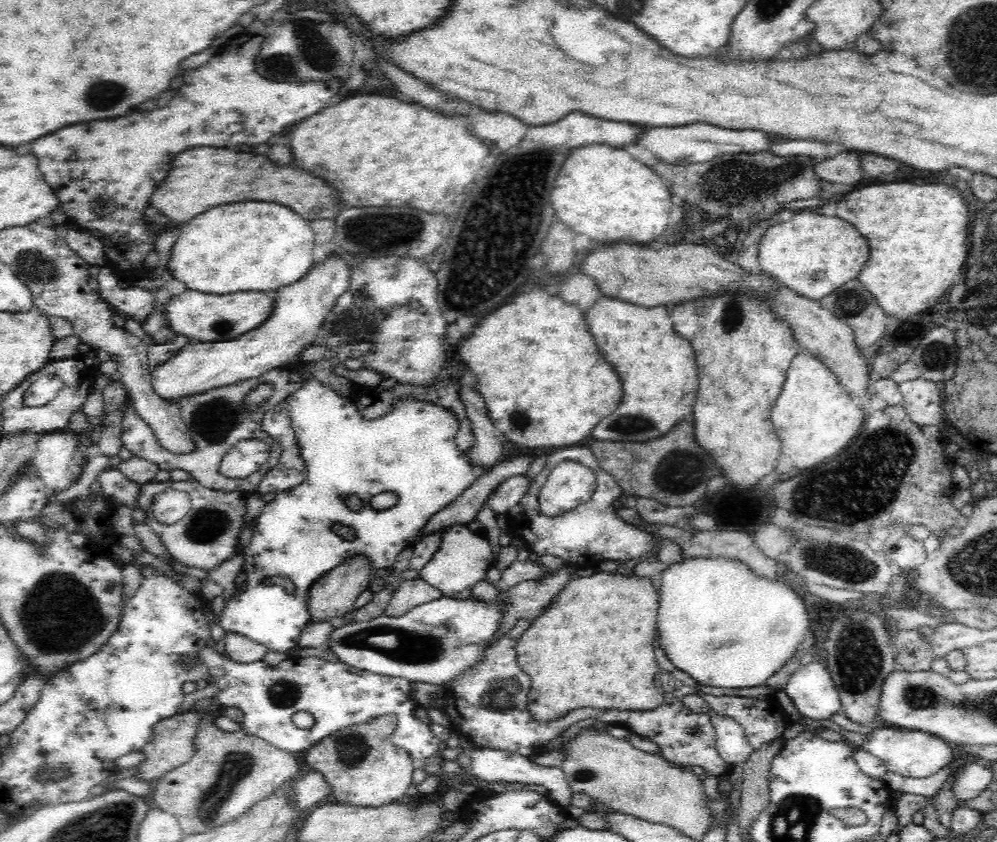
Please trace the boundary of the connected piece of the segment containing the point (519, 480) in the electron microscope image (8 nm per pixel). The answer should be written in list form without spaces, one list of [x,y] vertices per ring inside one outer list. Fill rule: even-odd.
[[[526,475],[504,478],[496,484],[494,490],[490,490],[488,498],[482,502],[482,508],[489,508],[496,516],[508,514],[509,510],[527,494],[530,486],[530,480]]]

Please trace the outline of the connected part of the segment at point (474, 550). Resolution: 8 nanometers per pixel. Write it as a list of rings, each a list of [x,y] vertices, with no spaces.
[[[453,524],[440,534],[440,548],[428,562],[418,571],[417,577],[434,588],[440,589],[443,596],[452,599],[472,597],[474,585],[486,578],[488,570],[495,566],[496,552],[483,531],[470,529],[468,524]]]

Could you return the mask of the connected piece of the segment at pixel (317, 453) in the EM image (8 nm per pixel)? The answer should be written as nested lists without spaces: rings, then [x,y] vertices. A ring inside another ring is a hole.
[[[307,377],[303,387],[292,392],[286,402],[289,404],[292,431],[307,468],[307,479],[294,488],[278,492],[272,501],[263,506],[252,528],[250,545],[243,549],[245,563],[242,570],[247,579],[243,587],[236,594],[232,594],[224,612],[215,623],[221,633],[242,634],[266,646],[272,652],[288,654],[299,644],[300,634],[309,624],[311,614],[308,608],[308,588],[311,588],[316,580],[344,560],[356,555],[368,557],[375,573],[379,569],[391,568],[396,556],[410,547],[416,536],[420,535],[420,530],[427,524],[428,519],[454,502],[482,475],[490,471],[494,464],[486,467],[470,462],[468,455],[455,445],[455,434],[459,428],[456,415],[448,409],[425,404],[424,401],[402,400],[396,404],[396,408],[388,412],[388,416],[384,415],[384,418],[378,420],[366,420],[354,408],[354,404],[359,403],[348,398],[341,387],[329,381]],[[340,400],[344,404],[344,410],[340,410],[338,406]],[[382,492],[395,493],[399,498],[398,502],[386,509],[374,509],[370,500]],[[344,494],[355,494],[362,500],[364,508],[358,512],[348,509],[344,503]],[[334,522],[353,528],[354,539],[342,539],[334,533],[331,530]],[[274,577],[288,578],[294,584],[294,592],[286,592],[286,588],[272,582],[271,579]]]

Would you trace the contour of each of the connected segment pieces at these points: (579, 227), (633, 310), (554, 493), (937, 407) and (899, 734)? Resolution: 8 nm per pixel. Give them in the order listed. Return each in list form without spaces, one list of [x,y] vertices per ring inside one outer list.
[[[586,146],[578,148],[568,156],[557,173],[551,193],[550,203],[554,207],[556,220],[562,220],[578,234],[588,234],[598,242],[620,242],[620,240],[636,240],[640,244],[656,240],[668,226],[670,210],[672,210],[672,194],[670,184],[650,166],[634,160],[626,150],[610,146]]]
[[[600,298],[586,312],[586,316],[588,316],[588,326],[592,328],[592,336],[596,336],[596,344],[600,344],[600,352],[604,352],[604,356],[608,356],[608,360],[616,364],[616,370],[620,372],[620,380],[624,380],[622,404],[616,408],[612,416],[606,416],[602,422],[598,422],[590,438],[612,442],[644,443],[670,432],[680,420],[684,420],[686,414],[692,414],[692,406],[696,402],[696,392],[698,392],[696,354],[690,342],[674,332],[666,306],[640,308],[620,300]]]
[[[576,461],[557,464],[540,490],[540,501],[548,516],[562,516],[593,498],[596,473]]]
[[[920,377],[900,383],[902,406],[912,422],[922,426],[939,425],[944,418],[942,389],[939,383]]]
[[[872,725],[872,733],[870,736],[866,736],[860,748],[878,757],[890,771],[910,778],[932,776],[941,768],[944,768],[946,764],[952,762],[952,758],[954,758],[951,744],[935,736],[935,734],[892,726],[878,728],[878,725],[874,725],[874,727]]]

